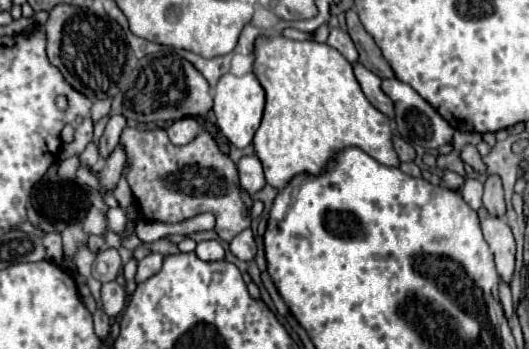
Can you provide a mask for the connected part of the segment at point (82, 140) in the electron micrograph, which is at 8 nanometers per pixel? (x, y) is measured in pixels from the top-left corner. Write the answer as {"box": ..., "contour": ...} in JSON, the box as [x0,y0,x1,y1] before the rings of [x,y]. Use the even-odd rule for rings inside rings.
{"box":[60,116,94,158],"contour":[[[88,116],[88,118],[84,118],[82,120],[82,124],[76,128],[76,134],[74,134],[74,142],[72,144],[64,144],[64,150],[60,152],[60,158],[68,158],[68,156],[72,156],[72,154],[80,154],[86,146],[88,146],[88,142],[92,140],[92,130],[94,130],[94,122],[92,122],[92,118]]]}

